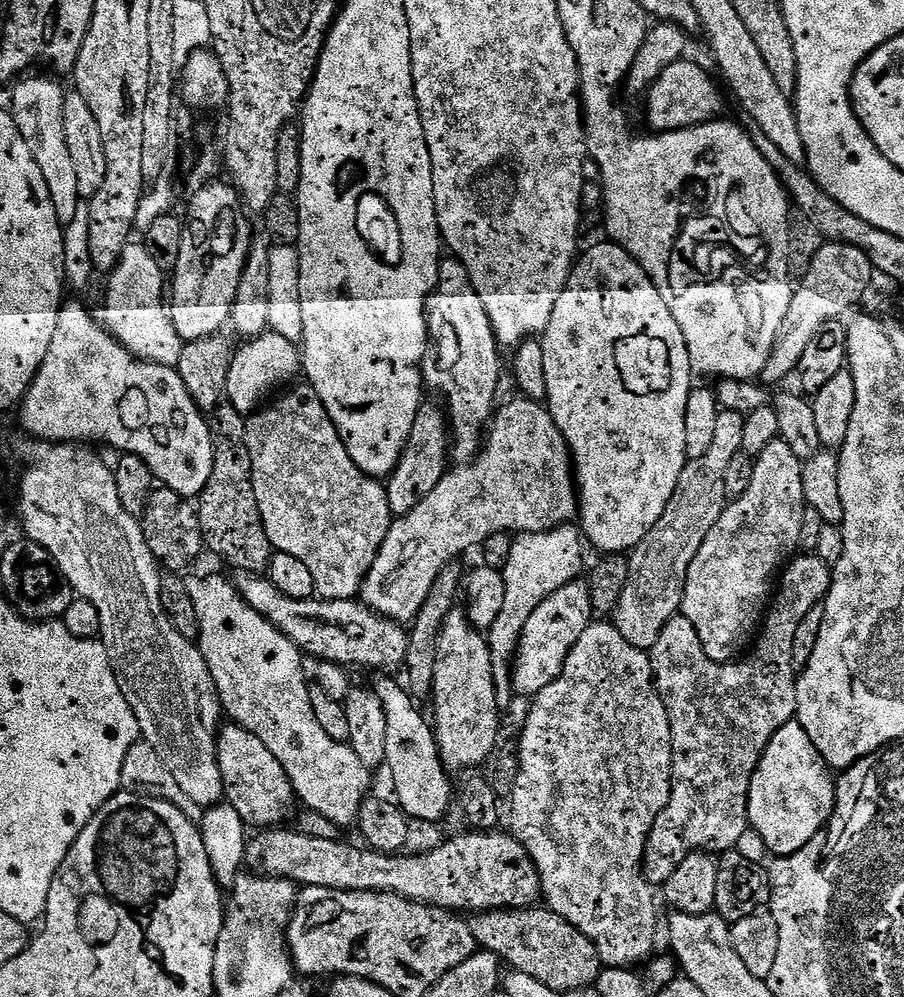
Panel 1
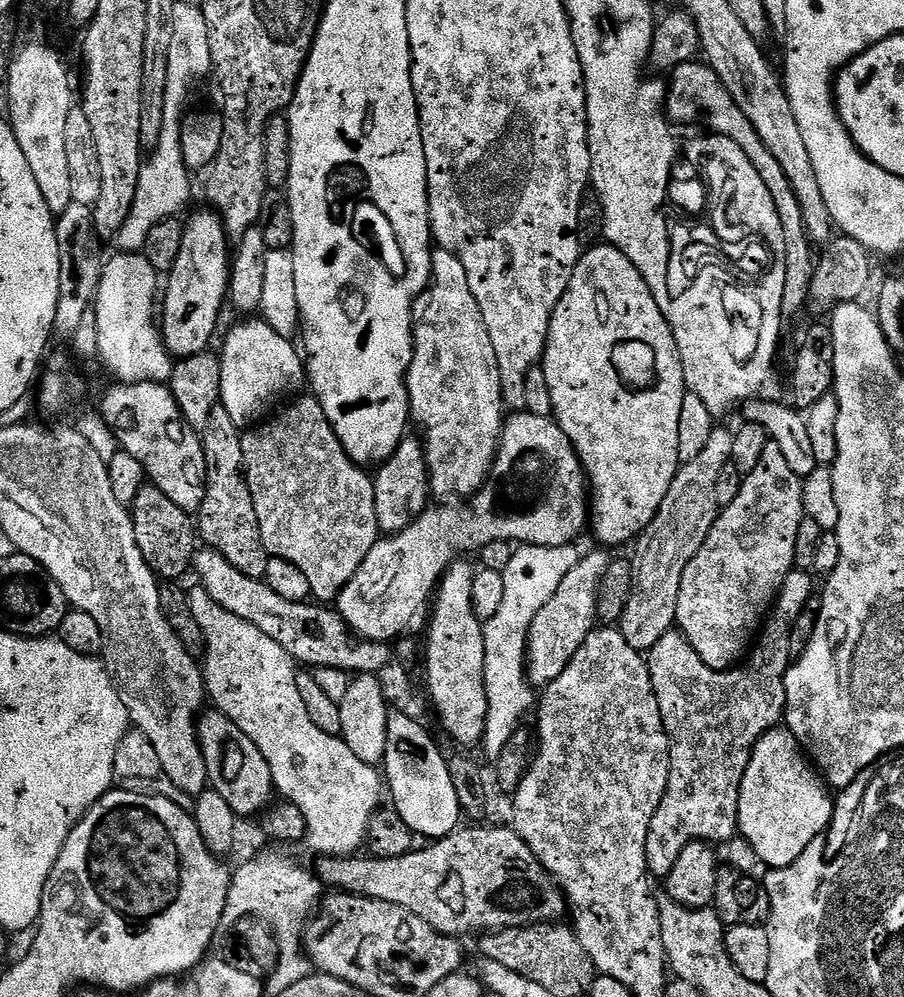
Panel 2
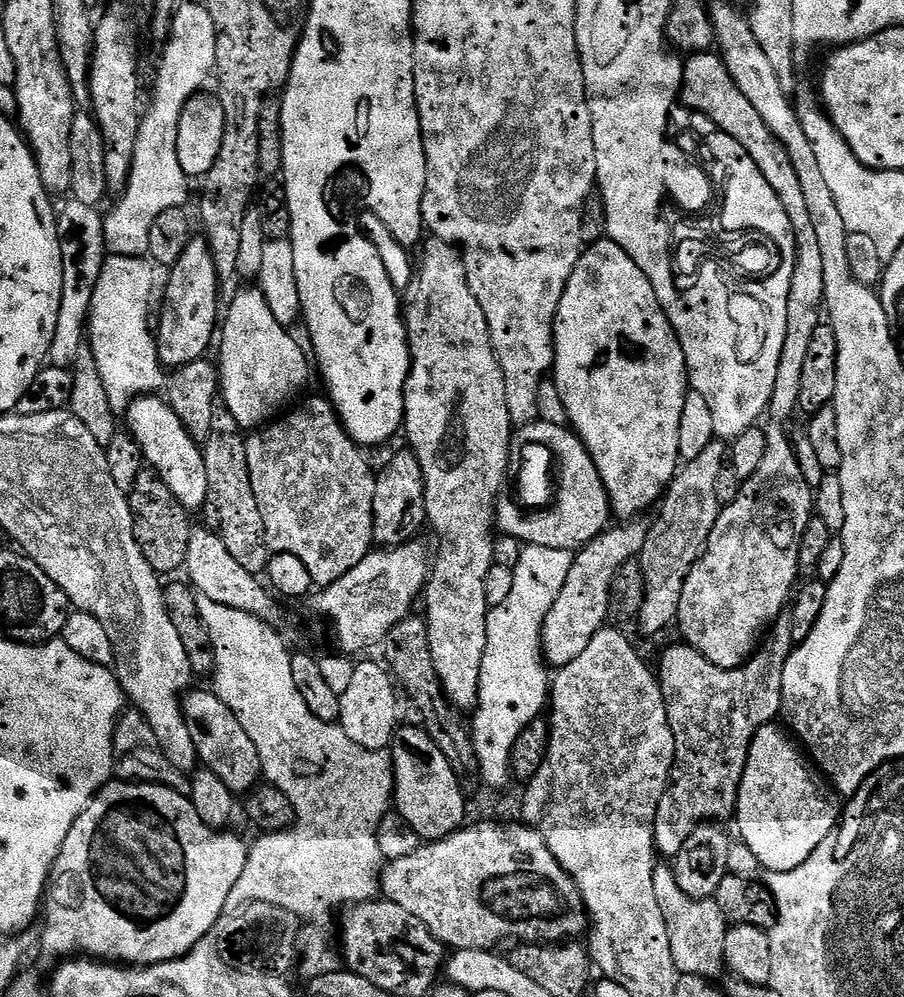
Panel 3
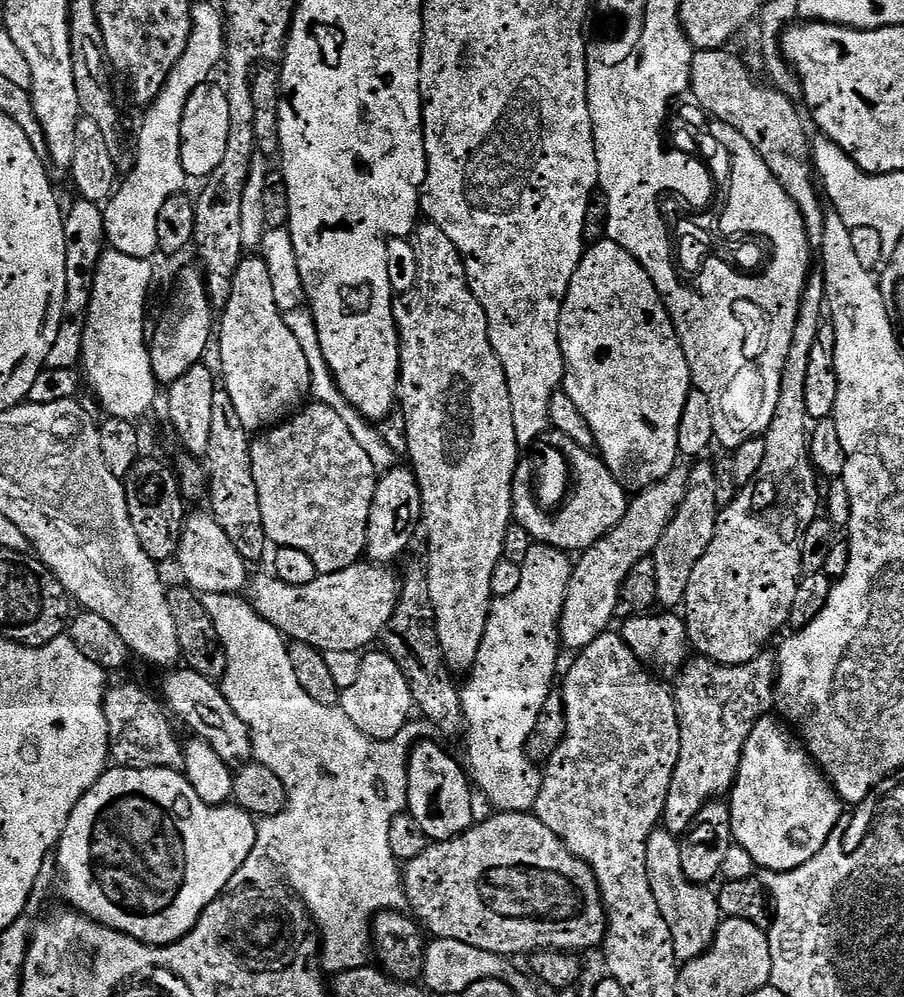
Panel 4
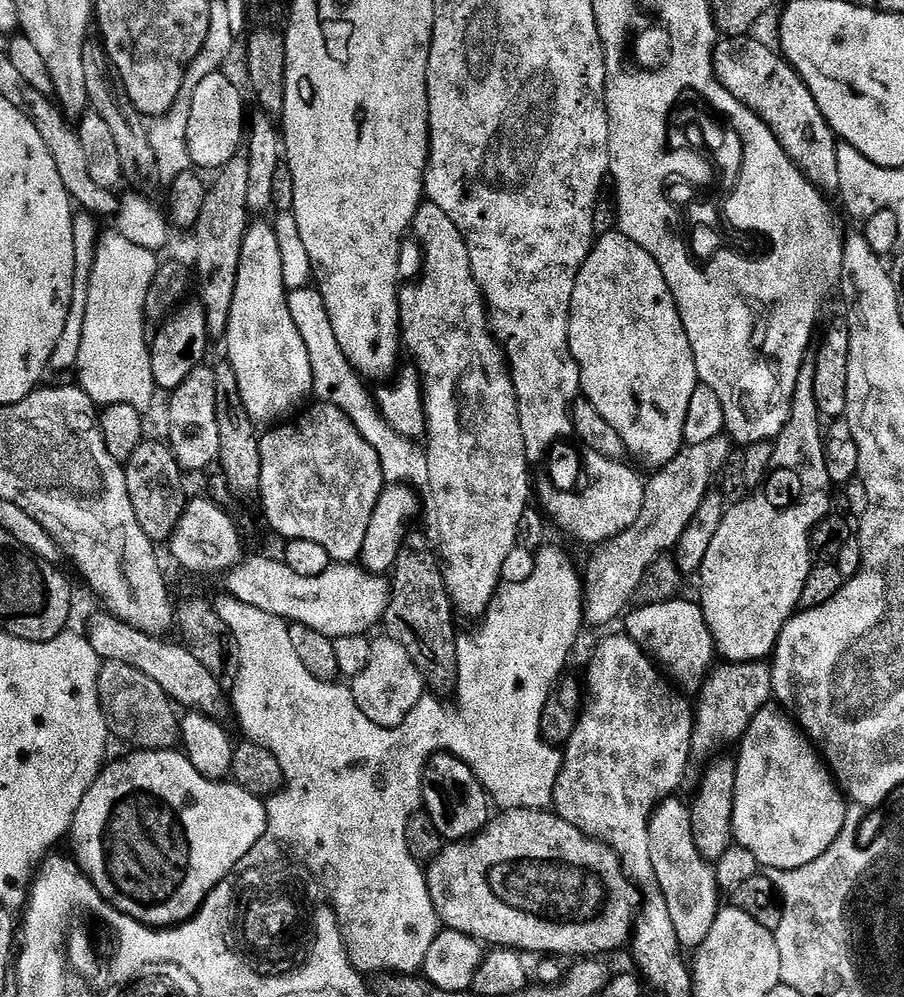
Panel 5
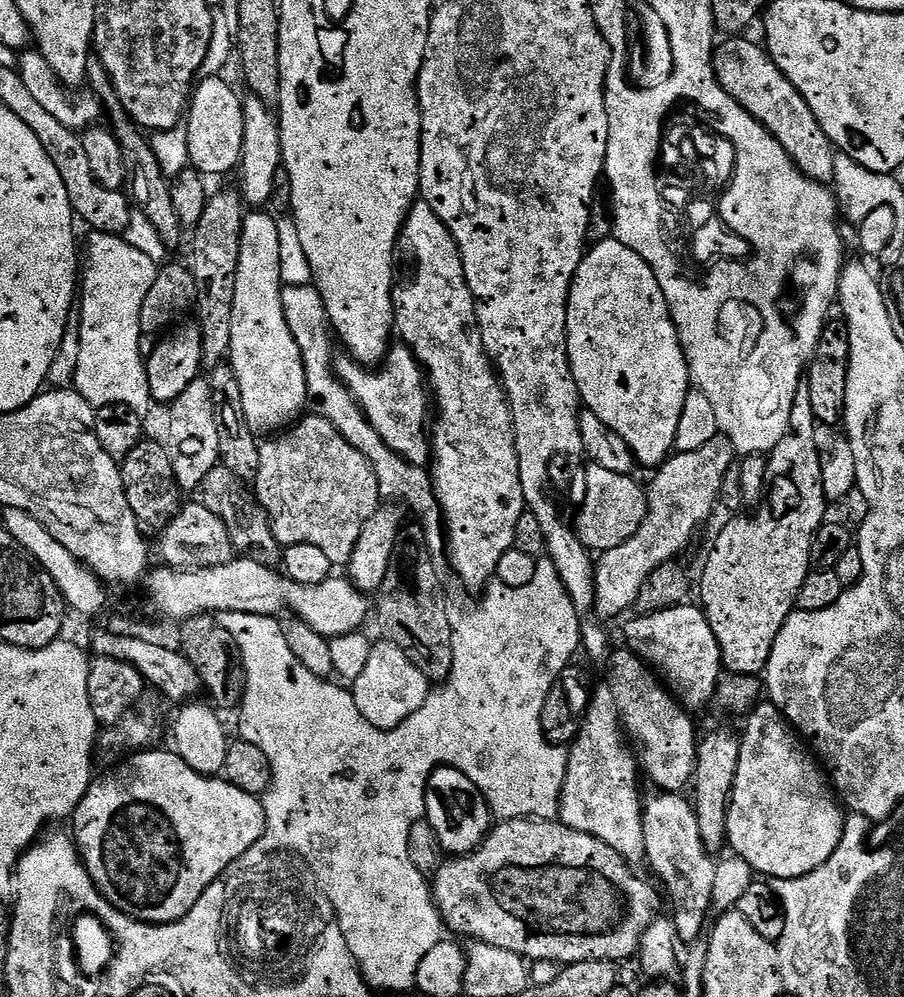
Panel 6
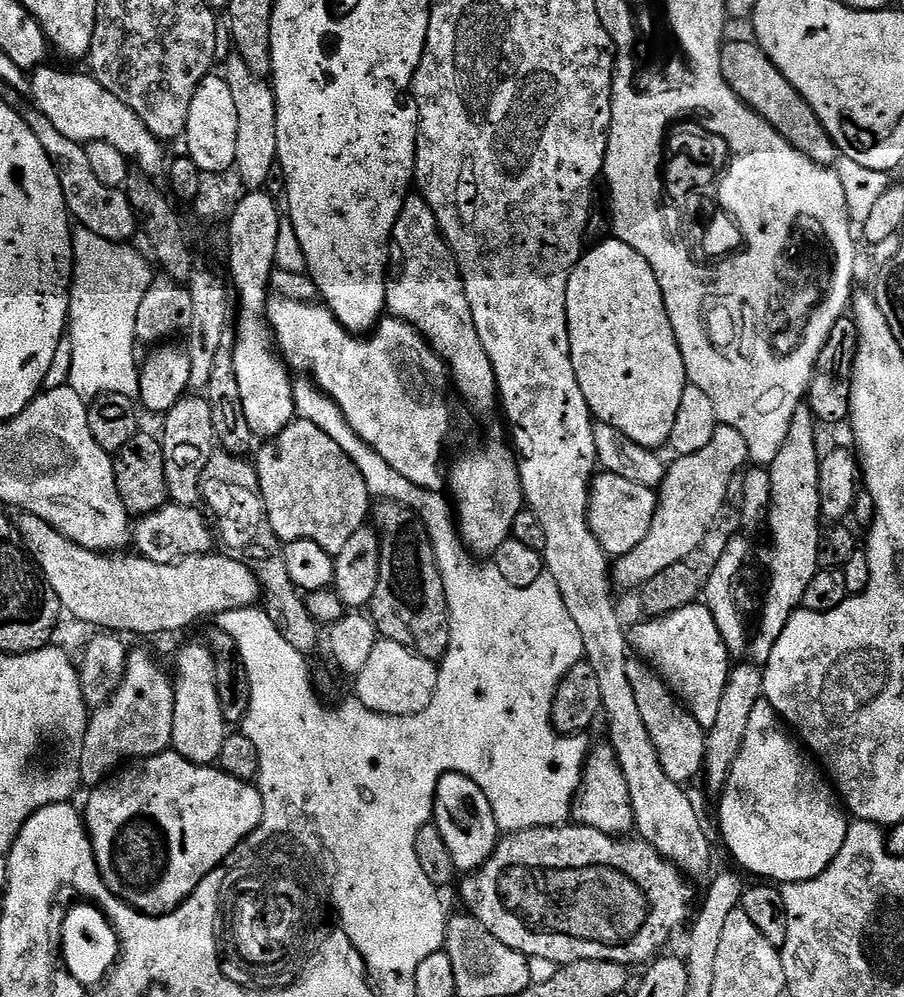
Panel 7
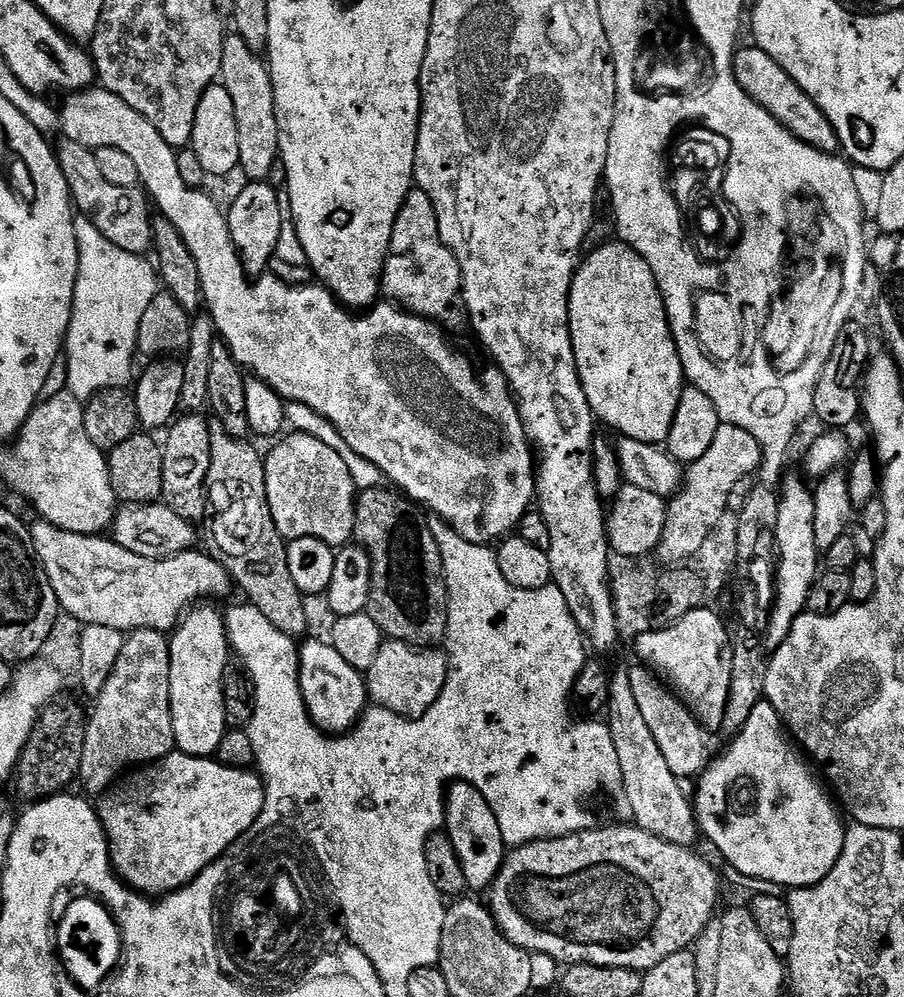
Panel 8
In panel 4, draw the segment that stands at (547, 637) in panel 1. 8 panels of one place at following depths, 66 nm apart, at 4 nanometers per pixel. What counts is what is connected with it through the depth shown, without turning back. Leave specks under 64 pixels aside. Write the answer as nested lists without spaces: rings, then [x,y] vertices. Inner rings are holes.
[[[683,466],[673,468],[666,479],[643,489],[637,495],[640,497],[637,500],[635,497],[629,503],[628,513],[624,515],[624,520],[617,528],[610,530],[608,536],[603,536],[598,542],[594,542],[594,546],[590,546],[585,552],[579,553],[572,570],[568,598],[564,603],[564,613],[560,616],[560,636],[565,649],[583,650],[586,646],[590,646],[590,642],[594,642],[594,638],[598,638],[603,632],[609,631],[613,627],[612,620],[617,619],[616,608],[620,604],[620,592],[624,589],[624,583],[640,562],[649,559],[655,553],[660,539],[667,533],[672,520],[675,519],[687,498],[689,481],[688,468],[687,470]]]

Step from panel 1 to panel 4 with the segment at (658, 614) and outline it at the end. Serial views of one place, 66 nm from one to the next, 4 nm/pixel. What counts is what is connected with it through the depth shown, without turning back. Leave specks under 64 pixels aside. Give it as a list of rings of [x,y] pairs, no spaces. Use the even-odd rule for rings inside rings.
[[[702,464],[696,470],[694,468],[687,498],[651,557],[658,578],[659,603],[668,607],[665,609],[676,610],[684,603],[684,595],[690,586],[690,576],[694,574],[694,568],[698,566],[702,554],[706,554],[710,542],[714,542],[716,519],[720,516],[719,500],[720,488],[716,485],[715,470],[708,464]]]

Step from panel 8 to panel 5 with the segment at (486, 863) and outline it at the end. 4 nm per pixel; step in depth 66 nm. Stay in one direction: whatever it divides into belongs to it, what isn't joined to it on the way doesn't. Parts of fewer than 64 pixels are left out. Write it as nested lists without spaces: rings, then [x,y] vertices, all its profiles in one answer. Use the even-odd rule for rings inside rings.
[[[437,754],[429,759],[424,770],[420,789],[423,811],[430,818],[434,830],[448,842],[463,842],[478,832],[484,831],[490,823],[488,808],[490,797],[476,776],[457,756]]]

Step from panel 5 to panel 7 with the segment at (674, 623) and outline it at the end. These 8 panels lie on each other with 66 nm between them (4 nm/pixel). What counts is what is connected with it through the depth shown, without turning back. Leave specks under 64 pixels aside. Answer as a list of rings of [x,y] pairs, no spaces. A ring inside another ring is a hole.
[[[697,602],[665,616],[645,618],[630,628],[628,643],[631,651],[668,685],[700,728],[714,726],[728,681],[730,653],[707,604]]]

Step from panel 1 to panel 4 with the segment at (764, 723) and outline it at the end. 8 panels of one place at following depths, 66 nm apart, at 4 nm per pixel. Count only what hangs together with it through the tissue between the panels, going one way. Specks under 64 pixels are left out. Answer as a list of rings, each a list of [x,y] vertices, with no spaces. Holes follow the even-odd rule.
[[[696,658],[683,671],[684,681],[674,688],[676,711],[680,713],[680,754],[662,817],[667,831],[673,834],[687,833],[693,820],[707,804],[723,797],[720,796],[723,792],[724,795],[731,793],[742,762],[746,738],[750,738],[750,730],[754,730],[756,723],[773,711],[776,684],[768,684],[768,688],[760,688],[760,692],[756,692],[756,684],[752,684],[752,688],[744,684],[744,676],[748,676],[748,672],[756,672],[756,668],[752,668],[752,660],[731,665],[714,664],[707,658]]]

